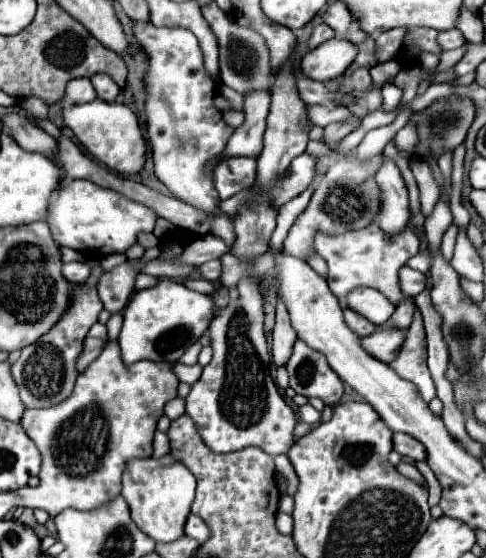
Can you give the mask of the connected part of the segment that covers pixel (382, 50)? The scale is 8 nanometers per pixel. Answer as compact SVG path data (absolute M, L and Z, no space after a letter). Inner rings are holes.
M396 28L396 30L376 34L376 62L382 64L388 60L394 60L396 52L402 50L404 34L406 34L404 28Z

